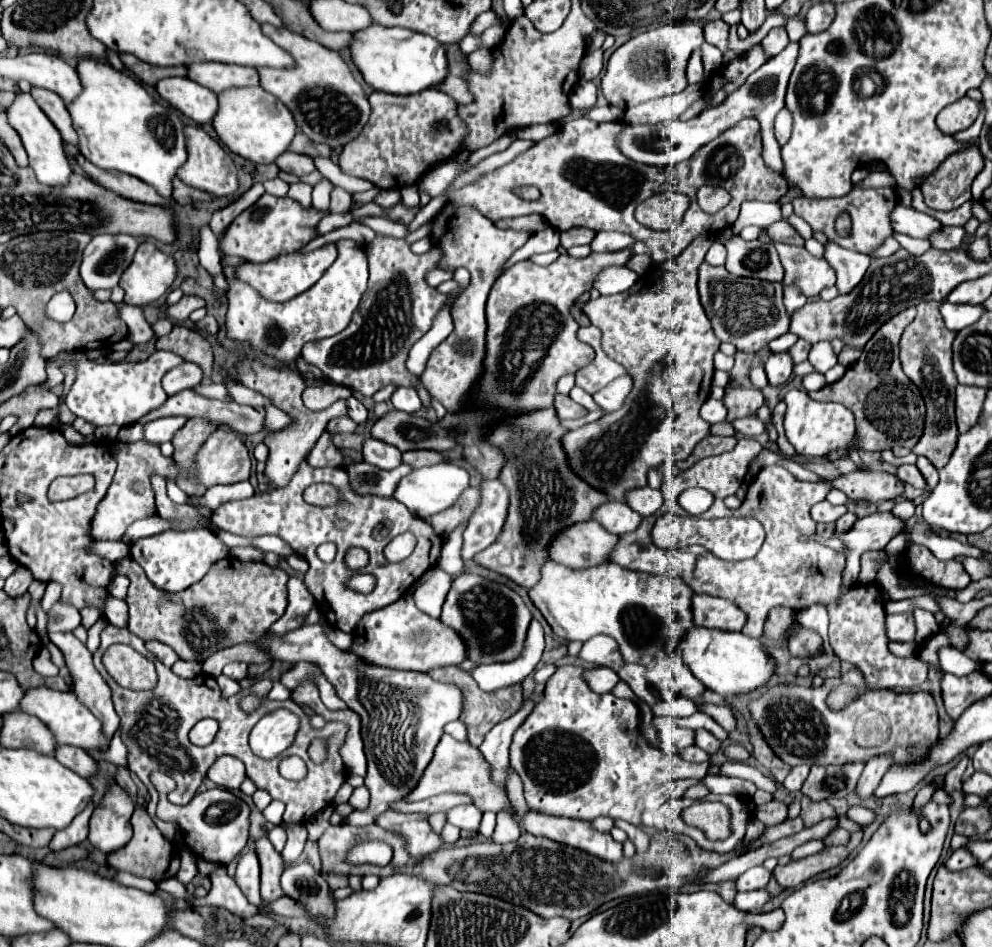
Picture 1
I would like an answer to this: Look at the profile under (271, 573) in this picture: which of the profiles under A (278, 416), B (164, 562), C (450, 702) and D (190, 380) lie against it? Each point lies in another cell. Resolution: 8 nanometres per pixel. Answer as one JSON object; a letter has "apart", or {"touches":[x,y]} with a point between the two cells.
{"A":"apart","B":{"touches":[165,590]},"C":{"touches":[261,636]},"D":"apart"}

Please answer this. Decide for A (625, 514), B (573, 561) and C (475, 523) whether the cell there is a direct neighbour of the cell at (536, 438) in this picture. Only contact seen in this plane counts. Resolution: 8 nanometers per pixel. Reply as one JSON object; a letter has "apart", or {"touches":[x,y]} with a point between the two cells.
{"A":{"touches":[596,509]},"B":{"touches":[560,531]},"C":{"touches":[504,519]}}

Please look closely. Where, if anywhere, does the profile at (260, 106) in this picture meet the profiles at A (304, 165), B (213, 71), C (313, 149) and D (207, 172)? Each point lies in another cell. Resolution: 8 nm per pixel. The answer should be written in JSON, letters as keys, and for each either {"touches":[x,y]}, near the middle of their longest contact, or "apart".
{"A":{"touches":[280,154]},"B":{"touches":[237,87]},"C":{"touches":[292,139]},"D":{"touches":[225,148]}}

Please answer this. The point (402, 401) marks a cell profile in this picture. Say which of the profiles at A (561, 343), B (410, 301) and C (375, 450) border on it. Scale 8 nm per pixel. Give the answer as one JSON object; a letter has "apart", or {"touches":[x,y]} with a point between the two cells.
{"A":{"touches":[405,412]},"B":{"touches":[416,392]},"C":"apart"}

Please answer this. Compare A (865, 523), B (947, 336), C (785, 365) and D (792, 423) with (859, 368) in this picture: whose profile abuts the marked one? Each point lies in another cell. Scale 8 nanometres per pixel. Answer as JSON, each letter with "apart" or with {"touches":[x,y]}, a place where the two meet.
{"A":"apart","B":{"touches":[910,378]},"C":"apart","D":{"touches":[848,410]}}

